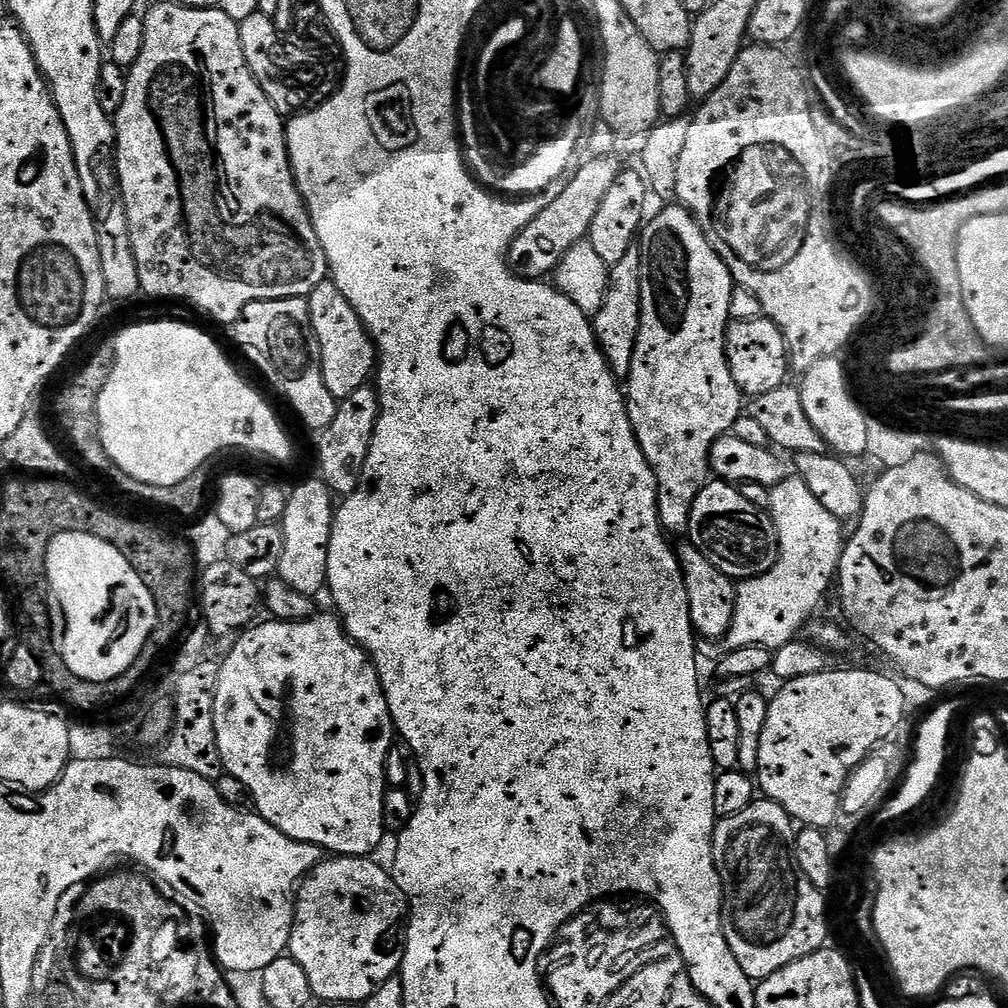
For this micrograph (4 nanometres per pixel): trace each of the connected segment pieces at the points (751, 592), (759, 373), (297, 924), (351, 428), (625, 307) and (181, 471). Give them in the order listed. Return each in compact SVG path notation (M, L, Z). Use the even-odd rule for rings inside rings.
M787 475L770 494L768 513L776 528L779 554L769 572L736 584L736 609L722 644L724 652L742 650L742 646L775 650L797 639L801 635L800 627L815 614L838 576L840 553L846 543L846 534L840 530L842 522L813 498L806 484L795 475Z
M761 318L742 322L732 320L724 336L724 349L728 355L728 369L745 397L761 396L769 390L778 390L778 386L789 383L790 353L788 343L772 320Z
M338 856L321 859L304 877L295 893L296 921L291 921L287 951L306 970L310 990L317 1001L341 1000L355 1005L378 990L400 971L406 947L406 921L410 916L408 901L396 887L387 867L366 856Z
M365 386L354 390L354 394L350 394L350 398L337 403L334 422L330 422L330 426L319 433L320 445L316 448L316 456L320 459L318 476L332 491L333 497L349 496L358 486L358 482L362 478L362 470L366 466L366 454L370 454L379 413L379 392L375 387Z
M633 246L626 250L625 256L619 262L611 265L608 269L608 289L606 298L602 302L602 310L594 313L592 320L592 329L596 331L596 337L600 343L600 348L604 356L608 359L608 364L618 378L626 378L632 372L632 363L634 362L634 350L638 342L638 330L642 322L642 258L640 257L639 247Z
M152 320L149 324L132 324L129 328L124 328L117 334L116 344L114 343L112 373L98 398L96 421L100 427L102 446L106 450L106 454L116 464L116 467L124 471L130 478L150 486L174 486L178 482L190 478L190 474L199 472L205 467L204 463L219 448L228 448L231 444L238 443L243 432L244 448L248 452L261 452L262 455L269 456L272 460L288 460L292 456L292 444L288 441L288 436L284 433L279 418L272 413L271 406L232 369L232 364L224 357L223 350L202 329L191 328L188 324L179 324L176 320Z

